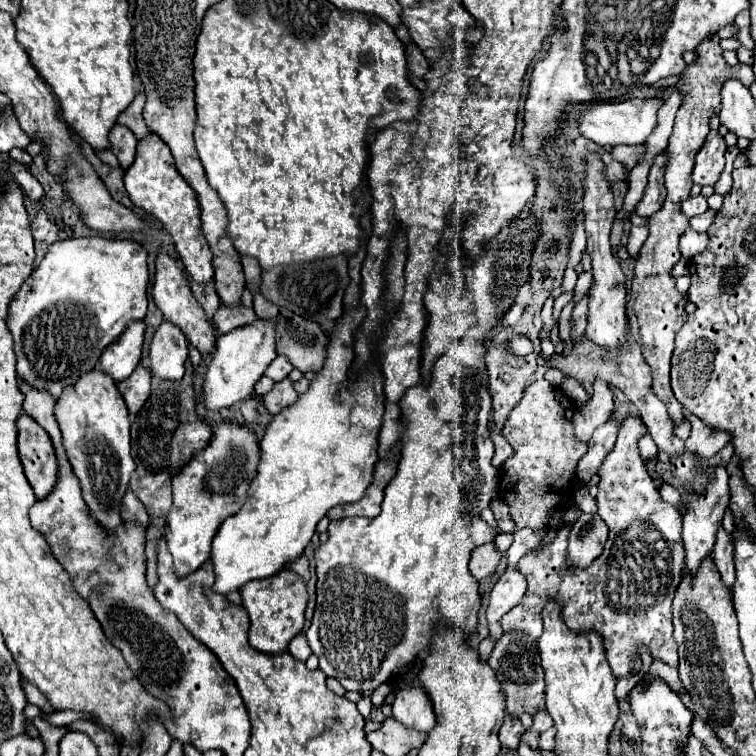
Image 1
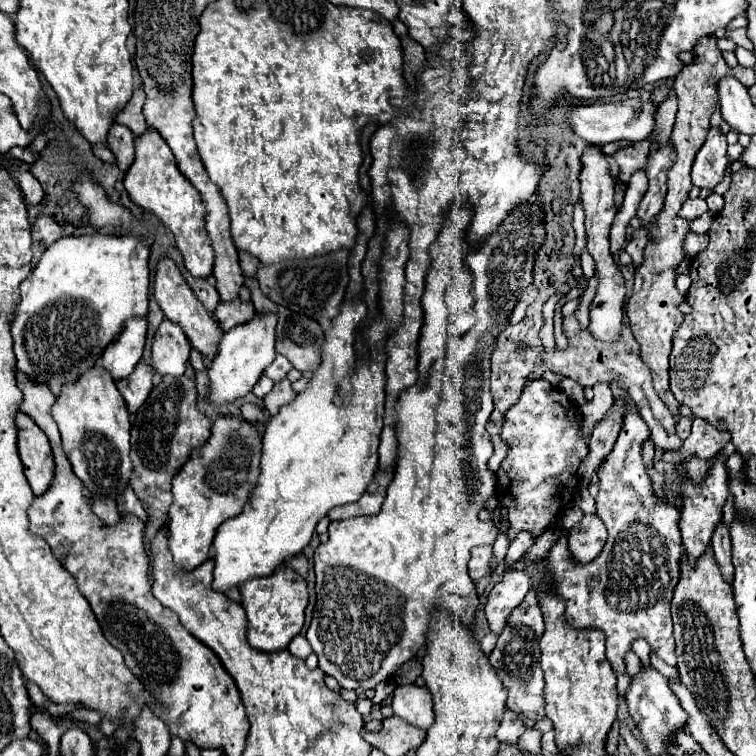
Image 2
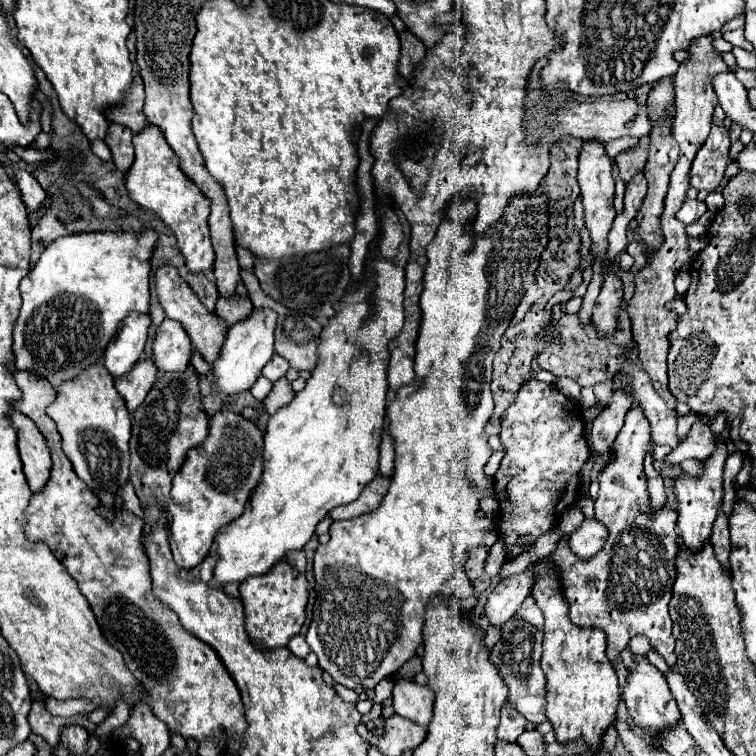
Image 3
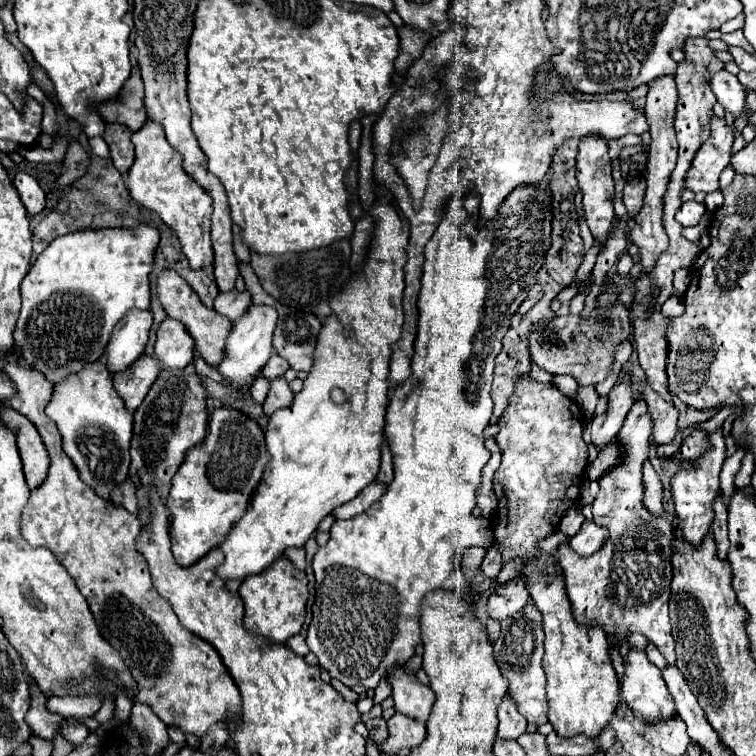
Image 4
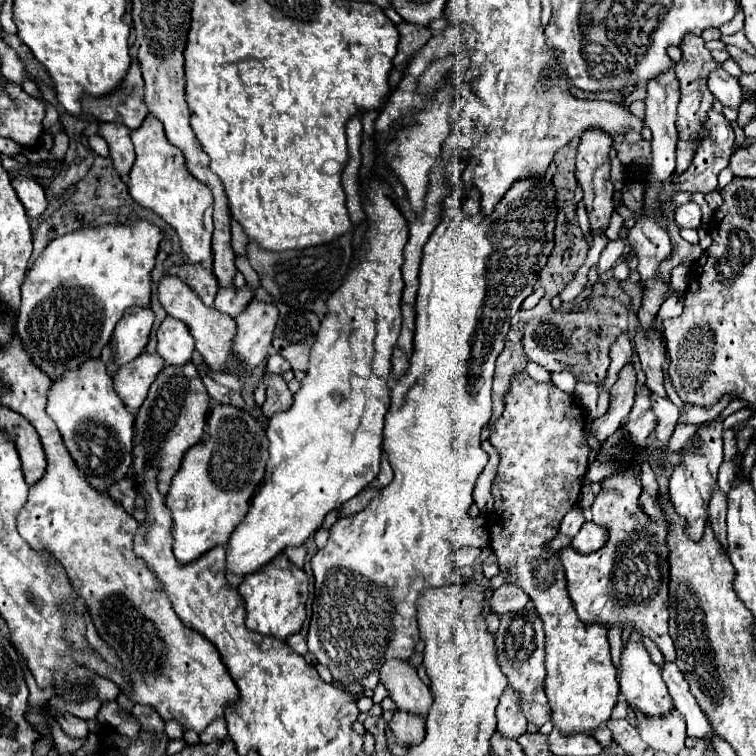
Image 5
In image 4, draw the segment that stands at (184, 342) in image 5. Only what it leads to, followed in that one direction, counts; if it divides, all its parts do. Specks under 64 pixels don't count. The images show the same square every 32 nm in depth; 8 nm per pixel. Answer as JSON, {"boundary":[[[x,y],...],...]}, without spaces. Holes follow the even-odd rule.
{"boundary":[[[166,318],[158,328],[156,358],[164,368],[184,368],[194,356],[194,340],[180,320]]]}

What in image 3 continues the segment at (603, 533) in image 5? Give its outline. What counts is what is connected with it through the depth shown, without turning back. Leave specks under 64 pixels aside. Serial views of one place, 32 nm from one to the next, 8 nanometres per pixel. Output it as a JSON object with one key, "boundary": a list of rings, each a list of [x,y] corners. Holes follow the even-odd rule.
{"boundary":[[[586,518],[582,526],[568,538],[568,542],[576,556],[588,560],[604,546],[606,536],[608,536],[608,530],[604,528],[604,524],[596,522],[594,518]]]}

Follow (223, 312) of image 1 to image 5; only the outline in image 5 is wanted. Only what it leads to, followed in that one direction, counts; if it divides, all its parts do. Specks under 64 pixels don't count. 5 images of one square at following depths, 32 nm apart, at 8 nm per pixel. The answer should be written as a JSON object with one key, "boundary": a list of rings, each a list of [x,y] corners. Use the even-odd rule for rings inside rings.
{"boundary":[[[244,284],[242,288],[236,288],[236,286],[220,288],[214,300],[214,308],[236,318],[252,298],[254,298],[254,288],[250,288],[248,284]]]}

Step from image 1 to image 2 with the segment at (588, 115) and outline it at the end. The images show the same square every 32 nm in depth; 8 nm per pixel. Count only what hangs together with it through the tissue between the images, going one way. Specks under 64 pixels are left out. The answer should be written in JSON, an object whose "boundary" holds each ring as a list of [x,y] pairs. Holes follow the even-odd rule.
{"boundary":[[[622,100],[622,101],[604,101],[578,104],[578,106],[570,106],[570,114],[568,114],[568,124],[574,130],[574,134],[578,134],[580,138],[584,138],[586,142],[592,144],[608,144],[608,142],[616,142],[616,140],[632,140],[632,142],[640,142],[644,138],[650,136],[650,132],[654,130],[654,104],[642,102],[642,100]]]}

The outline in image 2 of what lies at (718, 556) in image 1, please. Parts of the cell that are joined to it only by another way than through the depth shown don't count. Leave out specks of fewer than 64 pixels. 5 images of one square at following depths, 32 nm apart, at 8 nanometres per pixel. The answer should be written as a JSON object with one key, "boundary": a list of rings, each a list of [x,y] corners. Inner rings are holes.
{"boundary":[[[718,522],[718,528],[714,528],[714,536],[712,536],[712,550],[716,556],[716,562],[724,574],[724,578],[728,582],[732,582],[734,578],[734,568],[732,568],[732,558],[730,558],[730,534],[728,534],[728,526],[724,522]]]}

